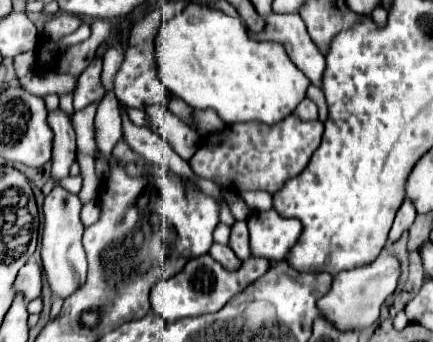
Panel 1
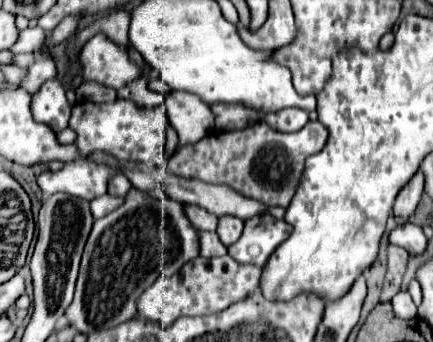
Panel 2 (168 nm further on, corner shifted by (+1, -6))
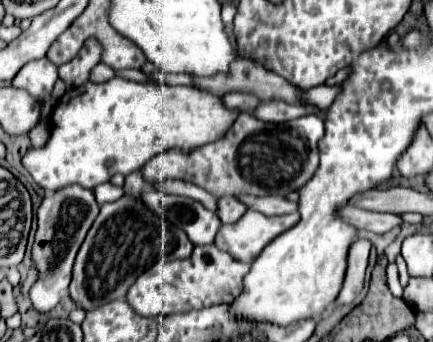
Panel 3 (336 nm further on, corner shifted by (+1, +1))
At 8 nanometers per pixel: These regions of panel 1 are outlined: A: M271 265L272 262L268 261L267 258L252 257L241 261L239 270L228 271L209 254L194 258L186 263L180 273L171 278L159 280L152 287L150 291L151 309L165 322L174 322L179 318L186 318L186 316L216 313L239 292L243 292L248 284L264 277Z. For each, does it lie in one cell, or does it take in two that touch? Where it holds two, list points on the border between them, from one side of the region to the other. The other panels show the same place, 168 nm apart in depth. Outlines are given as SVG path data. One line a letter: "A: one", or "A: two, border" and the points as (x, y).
A: one

